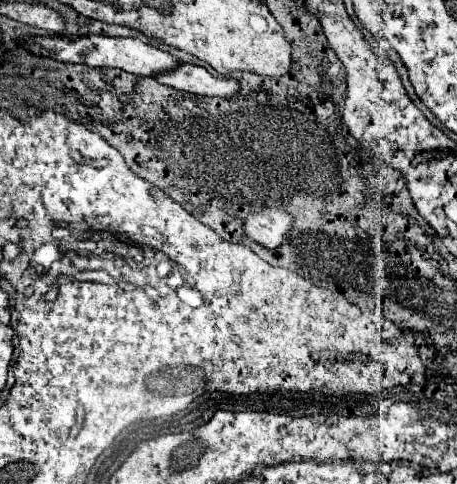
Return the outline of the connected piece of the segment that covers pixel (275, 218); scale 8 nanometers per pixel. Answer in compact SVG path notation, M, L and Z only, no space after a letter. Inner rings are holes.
M269 208L269 210L263 210L261 214L249 216L245 220L245 232L249 234L251 240L273 250L287 240L291 222L293 222L293 218L287 212Z

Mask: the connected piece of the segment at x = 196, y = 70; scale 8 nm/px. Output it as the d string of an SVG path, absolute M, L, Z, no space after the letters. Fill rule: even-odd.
M181 64L177 70L169 70L169 74L157 74L157 82L191 92L191 94L201 94L201 96L221 96L221 98L231 98L233 94L239 92L239 82L233 78L217 78L209 74L203 66L195 64Z

